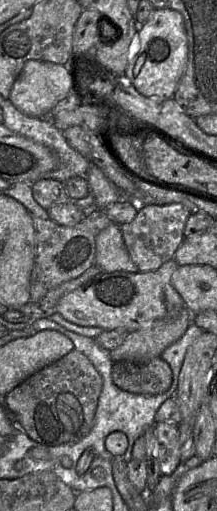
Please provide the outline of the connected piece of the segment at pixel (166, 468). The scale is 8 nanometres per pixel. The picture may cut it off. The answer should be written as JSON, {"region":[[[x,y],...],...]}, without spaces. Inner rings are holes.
{"region":[[[158,422],[154,433],[159,442],[159,463],[162,475],[172,474],[181,463],[179,424]]]}

